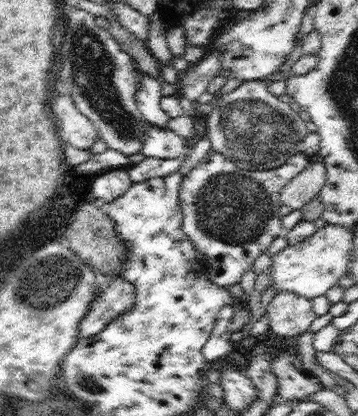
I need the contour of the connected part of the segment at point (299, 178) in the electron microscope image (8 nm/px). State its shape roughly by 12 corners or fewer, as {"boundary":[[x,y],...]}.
{"boundary":[[325,164],[309,166],[287,180],[281,206],[301,210],[319,196],[327,180]]}

